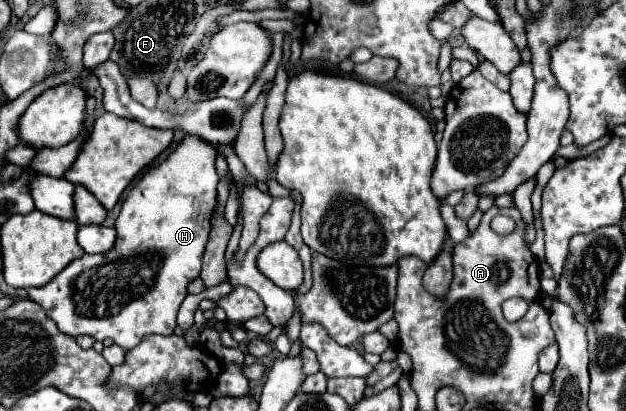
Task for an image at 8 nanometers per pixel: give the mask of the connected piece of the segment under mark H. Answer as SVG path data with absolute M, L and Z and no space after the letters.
M191 134L185 136L183 142L181 142L161 164L157 164L155 168L147 170L147 172L143 174L143 178L131 188L127 200L123 202L121 214L119 214L119 218L117 218L117 224L115 224L115 228L117 228L117 242L115 242L115 246L113 246L109 252L105 252L105 254L95 254L95 256L85 254L85 256L81 256L79 260L71 262L71 264L69 264L63 272L59 272L49 284L45 284L45 286L41 286L41 288L29 288L29 290L27 290L27 292L29 292L29 298L43 306L43 310L47 312L47 316L57 324L57 328L59 328L63 334L73 336L73 338L77 338L77 336L81 336L81 334L87 334L87 336L91 336L91 338L95 338L95 340L99 340L99 342L103 342L103 340L109 338L109 340L113 340L115 344L119 344L121 348L125 348L125 350L135 348L145 336L151 336L151 334L171 336L171 334L173 334L173 330L175 330L175 326L177 326L177 324L175 324L175 316L177 316L179 304L181 304L183 298L189 294L189 292L187 292L187 286L189 286L189 282L193 282L193 280L199 276L199 272L201 272L201 258L203 258L203 250L205 250L205 244L207 244L207 238L209 238L209 226L211 226L209 218L211 218L211 214L213 214L213 210L215 210L215 202L217 202L217 192L215 192L215 188L217 188L217 184L219 184L219 176L217 176L217 172L215 172L215 156L217 156L217 150L215 150L213 146L209 146L207 142L203 142L203 140L197 138L197 136L191 136Z

